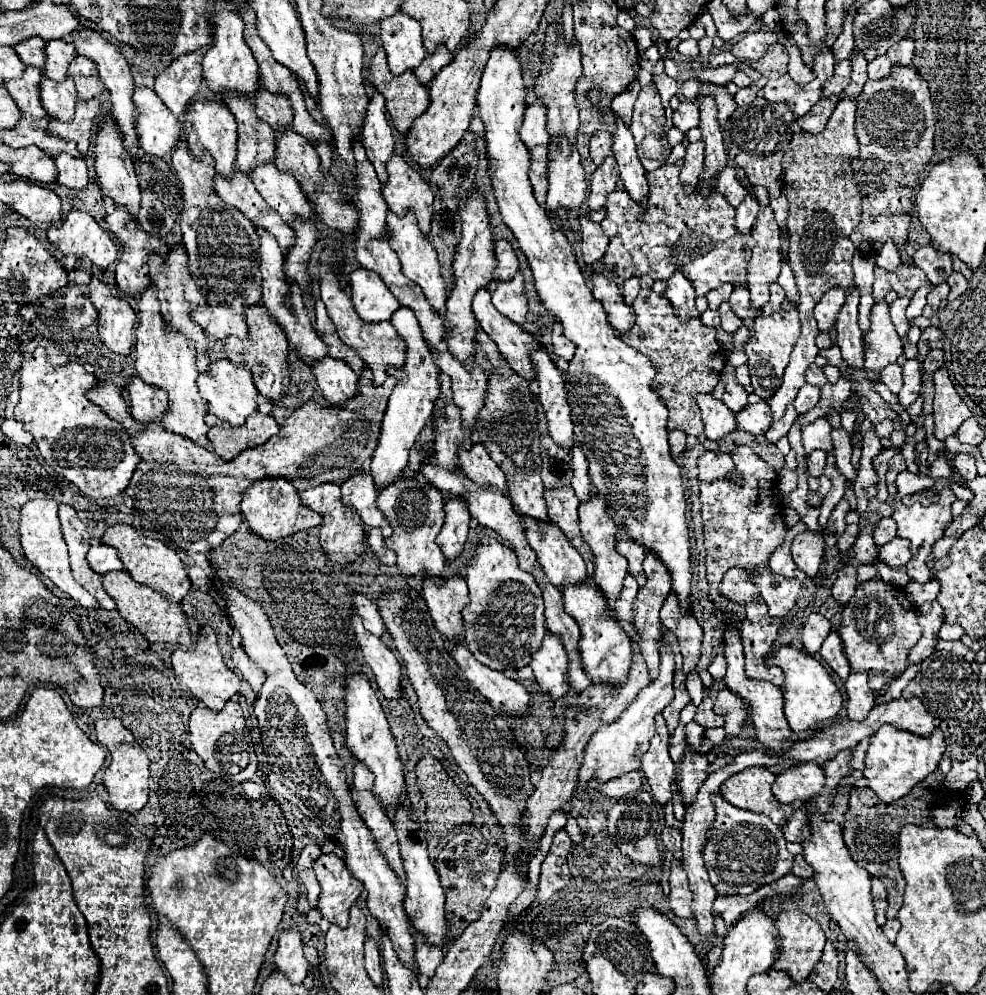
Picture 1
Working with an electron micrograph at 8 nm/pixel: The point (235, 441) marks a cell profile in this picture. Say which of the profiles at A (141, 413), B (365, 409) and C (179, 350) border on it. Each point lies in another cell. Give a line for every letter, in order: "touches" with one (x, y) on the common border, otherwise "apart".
A: apart
B: touches (244, 449)
C: touches (208, 437)

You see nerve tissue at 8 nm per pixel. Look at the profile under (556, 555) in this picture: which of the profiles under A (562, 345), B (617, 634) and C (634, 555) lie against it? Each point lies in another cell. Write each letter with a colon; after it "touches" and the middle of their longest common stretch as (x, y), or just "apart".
A: apart
B: touches (574, 582)
C: apart

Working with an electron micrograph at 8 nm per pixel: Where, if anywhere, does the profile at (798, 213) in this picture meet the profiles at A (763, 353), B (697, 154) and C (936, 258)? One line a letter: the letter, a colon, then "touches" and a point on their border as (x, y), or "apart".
A: touches (786, 365)
B: apart
C: apart

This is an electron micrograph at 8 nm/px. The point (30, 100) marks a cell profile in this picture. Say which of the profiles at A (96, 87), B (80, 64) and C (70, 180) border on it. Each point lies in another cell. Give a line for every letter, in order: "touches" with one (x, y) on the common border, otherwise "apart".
A: apart
B: apart
C: apart

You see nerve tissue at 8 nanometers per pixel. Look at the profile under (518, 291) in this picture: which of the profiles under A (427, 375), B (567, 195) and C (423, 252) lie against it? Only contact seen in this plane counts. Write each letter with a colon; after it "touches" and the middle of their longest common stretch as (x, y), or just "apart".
A: apart
B: apart
C: apart

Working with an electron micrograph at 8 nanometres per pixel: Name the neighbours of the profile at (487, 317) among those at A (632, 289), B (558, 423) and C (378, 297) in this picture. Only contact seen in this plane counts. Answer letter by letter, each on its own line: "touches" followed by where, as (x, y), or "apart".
A: apart
B: touches (532, 363)
C: apart

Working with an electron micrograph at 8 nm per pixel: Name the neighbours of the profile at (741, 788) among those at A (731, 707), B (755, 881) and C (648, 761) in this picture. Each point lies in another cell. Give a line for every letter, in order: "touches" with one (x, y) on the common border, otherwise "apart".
A: apart
B: touches (751, 811)
C: apart

